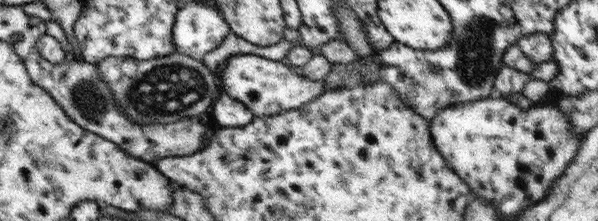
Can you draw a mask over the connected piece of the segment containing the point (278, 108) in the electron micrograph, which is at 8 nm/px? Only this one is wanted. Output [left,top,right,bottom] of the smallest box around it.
[221,54,325,117]

